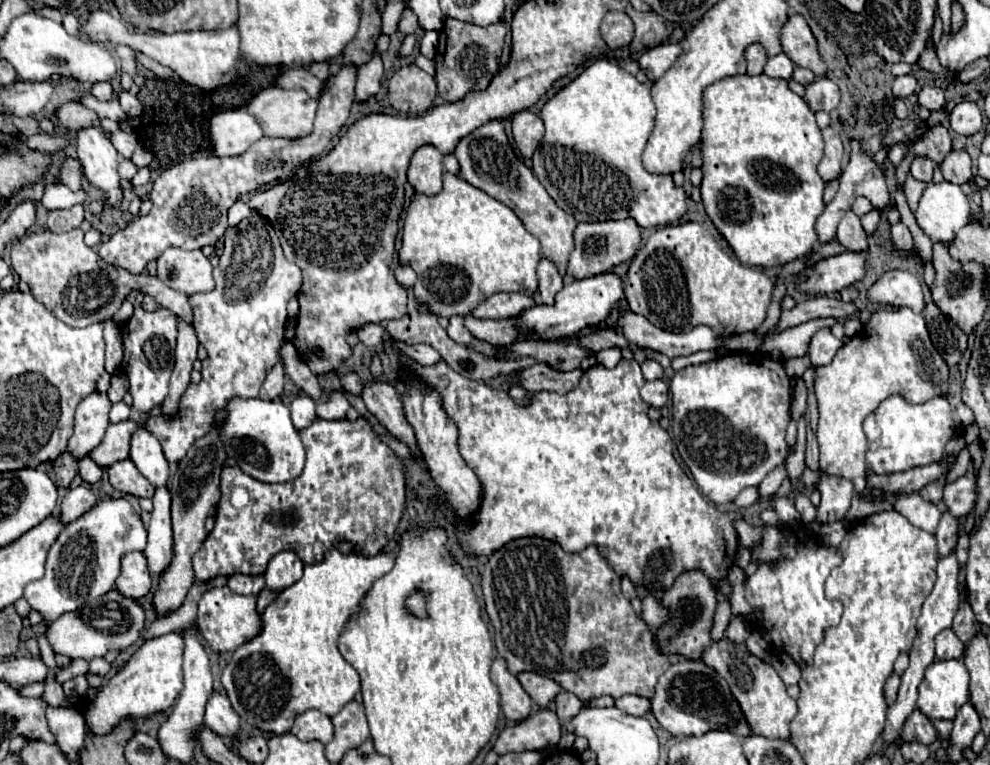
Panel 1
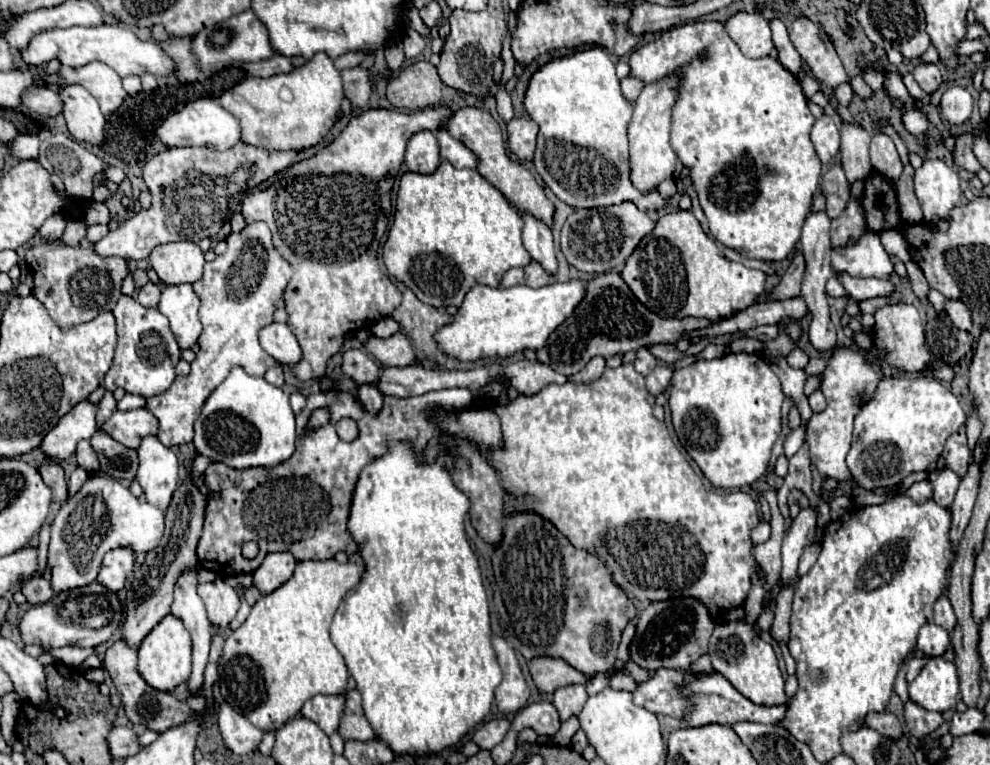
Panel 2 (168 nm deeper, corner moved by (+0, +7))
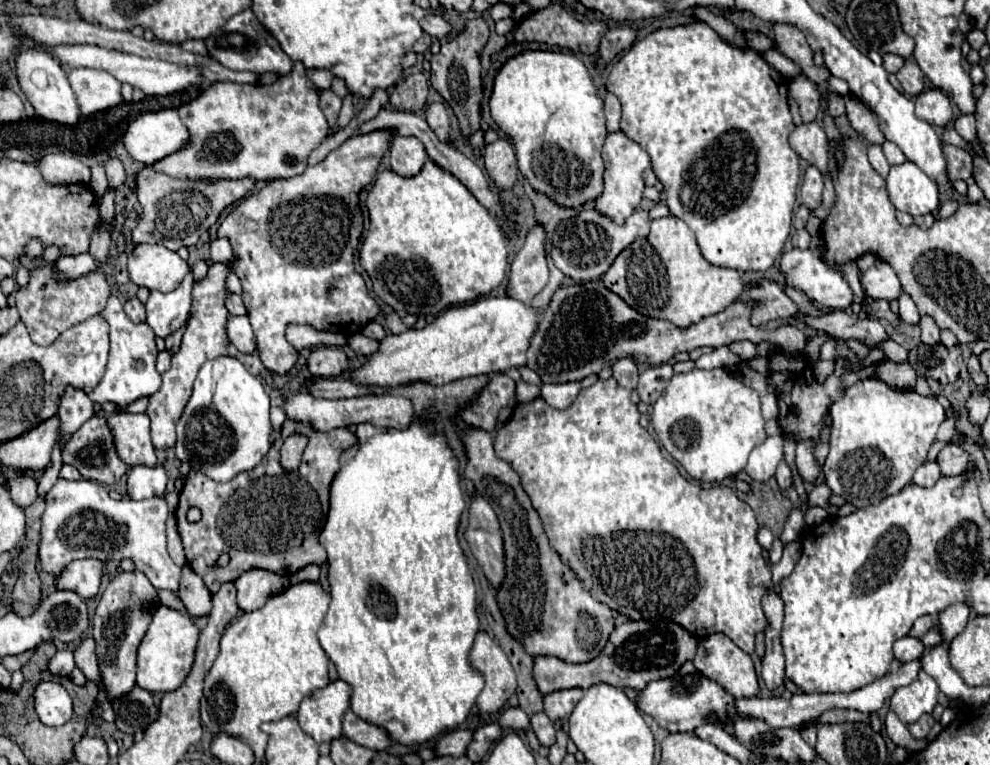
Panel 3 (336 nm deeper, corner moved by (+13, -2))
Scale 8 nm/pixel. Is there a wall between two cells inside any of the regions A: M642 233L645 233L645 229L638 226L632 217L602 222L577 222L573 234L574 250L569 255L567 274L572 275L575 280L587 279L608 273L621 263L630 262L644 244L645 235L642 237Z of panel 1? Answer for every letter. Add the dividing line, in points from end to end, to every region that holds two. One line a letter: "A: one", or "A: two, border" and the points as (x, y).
A: one

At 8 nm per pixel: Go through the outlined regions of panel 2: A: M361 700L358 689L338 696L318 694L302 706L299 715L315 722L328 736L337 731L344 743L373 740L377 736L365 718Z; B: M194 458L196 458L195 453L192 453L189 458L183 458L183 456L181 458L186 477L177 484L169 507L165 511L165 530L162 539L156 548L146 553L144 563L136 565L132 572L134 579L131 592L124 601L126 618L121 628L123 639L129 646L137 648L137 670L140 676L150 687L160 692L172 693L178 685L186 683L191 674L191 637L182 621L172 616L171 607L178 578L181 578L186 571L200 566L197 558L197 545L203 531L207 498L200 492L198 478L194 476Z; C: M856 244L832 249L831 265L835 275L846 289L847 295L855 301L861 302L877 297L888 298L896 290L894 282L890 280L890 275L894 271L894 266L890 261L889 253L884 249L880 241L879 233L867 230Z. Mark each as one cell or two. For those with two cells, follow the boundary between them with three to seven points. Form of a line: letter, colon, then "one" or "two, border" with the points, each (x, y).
A: two, border (345, 694), (341, 712), (337, 730)
B: two, border (170, 613), (141, 640), (137, 647)
C: two, border (837, 275), (839, 273), (848, 273), (851, 276), (857, 277), (889, 277)

